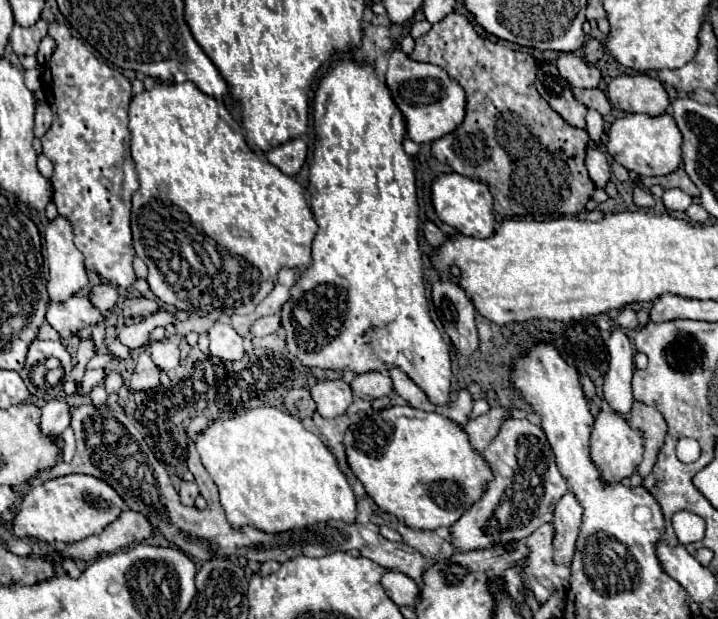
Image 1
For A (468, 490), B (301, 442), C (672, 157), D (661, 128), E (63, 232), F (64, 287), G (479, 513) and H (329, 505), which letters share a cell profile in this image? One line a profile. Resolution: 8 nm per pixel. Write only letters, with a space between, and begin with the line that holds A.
A
B H
C D
E F
G

